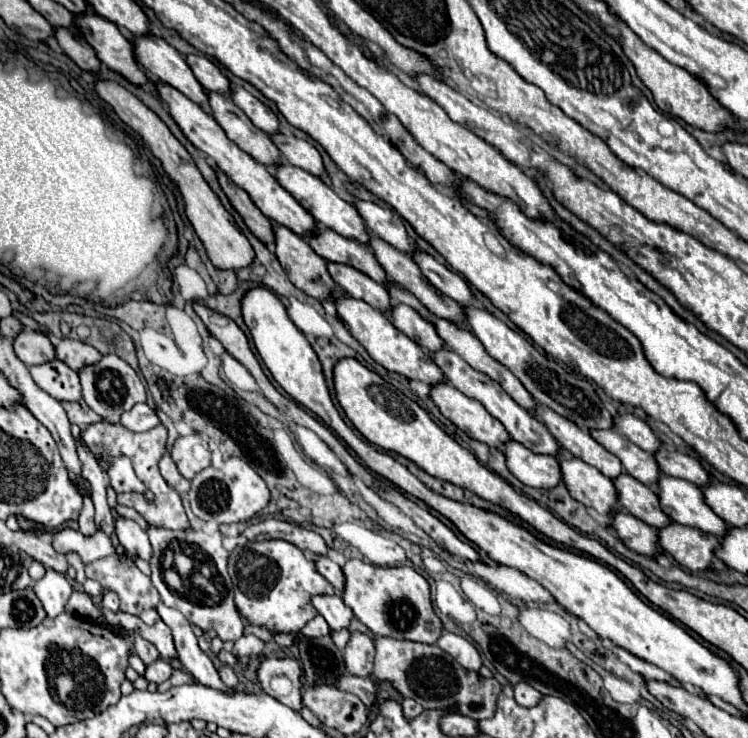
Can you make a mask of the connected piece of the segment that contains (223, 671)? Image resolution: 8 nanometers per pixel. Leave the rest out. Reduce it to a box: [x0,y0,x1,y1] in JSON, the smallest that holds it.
[218,666,238,688]

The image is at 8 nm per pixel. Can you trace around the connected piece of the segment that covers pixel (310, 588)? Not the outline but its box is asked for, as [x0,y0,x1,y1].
[228,540,334,632]

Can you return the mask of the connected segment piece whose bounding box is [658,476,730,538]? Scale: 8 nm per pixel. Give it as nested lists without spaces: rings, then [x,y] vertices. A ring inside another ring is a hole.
[[[662,476],[658,482],[658,498],[662,510],[676,522],[698,528],[716,538],[726,536],[730,526],[706,504],[702,490],[686,480]]]

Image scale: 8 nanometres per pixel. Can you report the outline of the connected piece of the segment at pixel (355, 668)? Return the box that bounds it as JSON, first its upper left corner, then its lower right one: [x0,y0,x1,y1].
[344,632,374,676]

